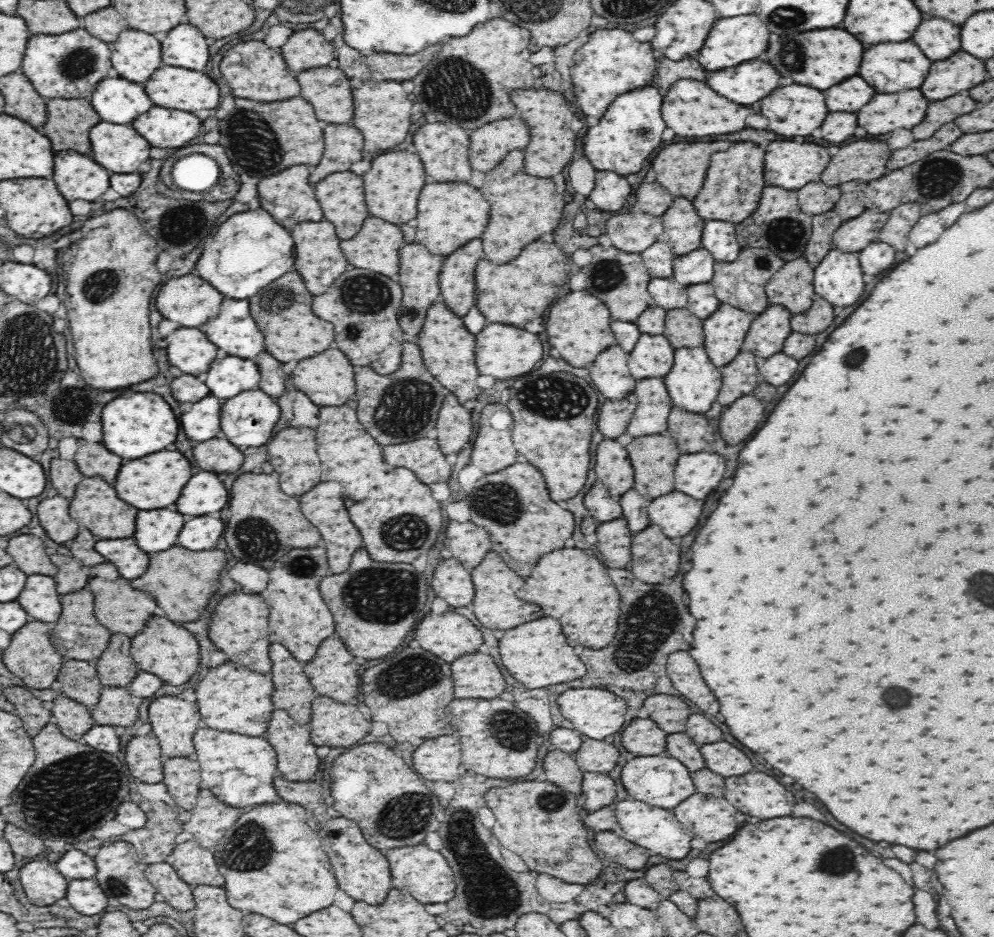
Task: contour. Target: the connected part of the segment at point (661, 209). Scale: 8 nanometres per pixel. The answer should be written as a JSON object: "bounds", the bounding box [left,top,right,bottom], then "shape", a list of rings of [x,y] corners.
{"bounds":[628,180,672,216],"shape":[[[642,180],[638,190],[636,190],[636,202],[632,208],[628,208],[630,213],[646,212],[652,216],[662,216],[668,206],[672,204],[672,194],[668,194],[668,190],[664,190],[664,186],[660,186],[658,182],[650,182],[650,184],[642,184]]]}

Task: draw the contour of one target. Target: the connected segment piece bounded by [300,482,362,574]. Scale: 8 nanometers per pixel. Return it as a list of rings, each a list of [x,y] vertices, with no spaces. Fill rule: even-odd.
[[[320,482],[318,486],[314,486],[310,492],[306,492],[300,498],[300,504],[302,504],[302,512],[306,514],[306,518],[313,526],[316,526],[316,529],[322,534],[322,538],[326,540],[324,549],[330,570],[334,574],[344,572],[350,566],[353,554],[362,548],[362,538],[358,534],[356,526],[348,518],[348,510],[346,510],[346,504],[342,498],[342,488],[336,482]]]

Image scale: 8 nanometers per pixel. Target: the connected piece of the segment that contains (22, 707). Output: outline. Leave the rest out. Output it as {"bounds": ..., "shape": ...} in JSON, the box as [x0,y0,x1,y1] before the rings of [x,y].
{"bounds":[3,686,52,737],"shape":[[[11,686],[3,689],[4,698],[15,706],[15,713],[22,719],[22,726],[28,736],[33,737],[52,722],[51,711],[44,708],[42,701],[32,694],[30,688]]]}

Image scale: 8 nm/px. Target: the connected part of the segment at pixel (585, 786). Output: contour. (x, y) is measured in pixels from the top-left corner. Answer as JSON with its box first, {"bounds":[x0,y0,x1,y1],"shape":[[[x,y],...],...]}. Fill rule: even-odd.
{"bounds":[581,771,616,812],"shape":[[[583,771],[581,792],[586,795],[586,808],[592,812],[596,808],[612,804],[616,798],[616,782],[609,777],[607,772]]]}

